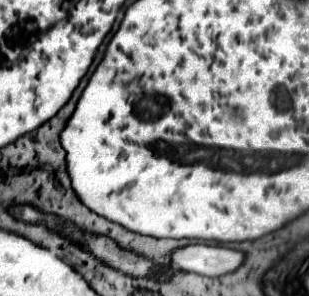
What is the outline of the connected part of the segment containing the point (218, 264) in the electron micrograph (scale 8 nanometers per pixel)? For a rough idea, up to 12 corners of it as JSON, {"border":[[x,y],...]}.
{"border":[[219,245],[175,249],[181,271],[221,277],[237,271],[245,253]]}

